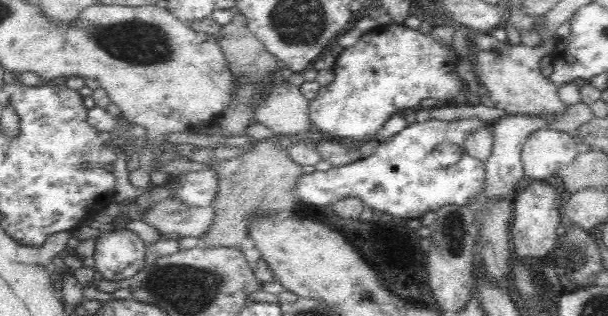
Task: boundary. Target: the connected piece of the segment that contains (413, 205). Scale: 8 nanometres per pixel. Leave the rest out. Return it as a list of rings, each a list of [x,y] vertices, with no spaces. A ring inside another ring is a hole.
[[[455,119],[455,121],[435,121],[423,123],[411,120],[403,131],[395,137],[379,143],[375,153],[343,166],[331,166],[327,171],[315,170],[298,177],[295,193],[301,203],[315,207],[332,205],[337,200],[357,197],[365,207],[375,212],[384,212],[404,220],[420,218],[428,211],[436,212],[446,205],[465,206],[482,191],[485,166],[471,158],[462,147],[469,132],[479,128],[492,127],[491,122],[475,119]],[[439,143],[453,143],[462,150],[460,159],[453,165],[442,167],[432,151]]]

